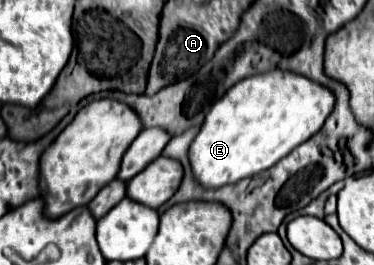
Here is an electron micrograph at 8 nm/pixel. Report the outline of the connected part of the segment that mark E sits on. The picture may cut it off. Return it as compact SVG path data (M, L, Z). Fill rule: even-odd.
M272 70L240 80L214 104L190 144L188 158L194 180L208 188L222 188L268 170L296 146L314 136L334 108L334 94L294 72Z

